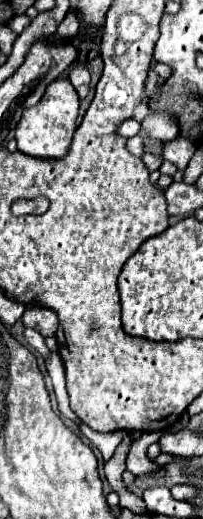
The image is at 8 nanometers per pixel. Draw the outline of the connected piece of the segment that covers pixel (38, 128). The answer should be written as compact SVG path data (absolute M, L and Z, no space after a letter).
M58 78L58 80L50 82L42 100L36 106L28 108L18 122L18 128L16 128L18 150L22 154L34 156L34 158L48 158L48 160L58 160L58 158L66 156L74 130L76 130L78 106L80 106L78 94L68 80Z

